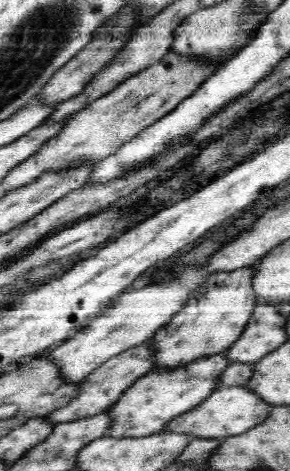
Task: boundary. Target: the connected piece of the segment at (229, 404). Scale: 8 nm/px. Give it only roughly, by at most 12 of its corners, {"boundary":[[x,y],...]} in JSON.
{"boundary":[[224,387],[163,431],[220,440],[258,425],[270,405]]}

